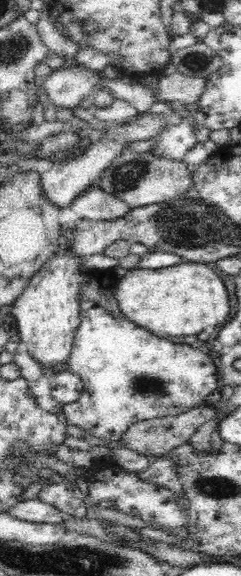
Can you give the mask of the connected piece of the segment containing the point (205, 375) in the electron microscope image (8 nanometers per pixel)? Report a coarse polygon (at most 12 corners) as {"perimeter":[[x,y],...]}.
{"perimeter":[[81,310],[60,421],[118,441],[218,389],[214,357]]}

